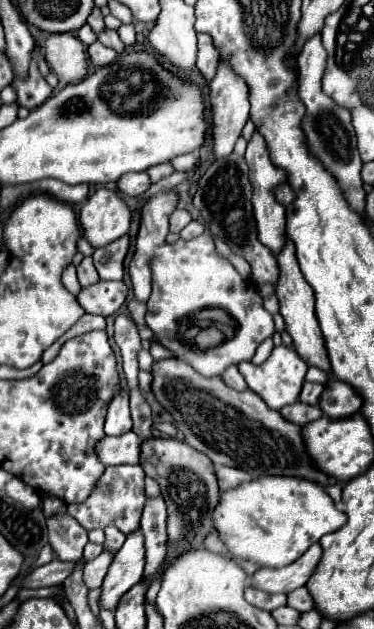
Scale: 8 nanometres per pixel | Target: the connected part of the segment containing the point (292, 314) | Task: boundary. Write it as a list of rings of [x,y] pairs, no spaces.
[[[287,240],[285,248],[277,256],[277,262],[279,262],[281,276],[279,276],[275,292],[277,292],[277,298],[279,298],[279,304],[281,304],[281,316],[285,320],[285,330],[293,338],[293,348],[307,364],[311,364],[311,366],[327,372],[329,376],[333,376],[331,368],[329,368],[329,358],[327,358],[327,352],[325,352],[325,340],[321,336],[319,322],[317,322],[315,310],[313,310],[313,306],[315,306],[313,288],[307,284],[307,280],[303,278],[303,274],[299,270],[299,264],[297,264],[297,258],[295,258],[295,246],[293,246],[291,240]]]

